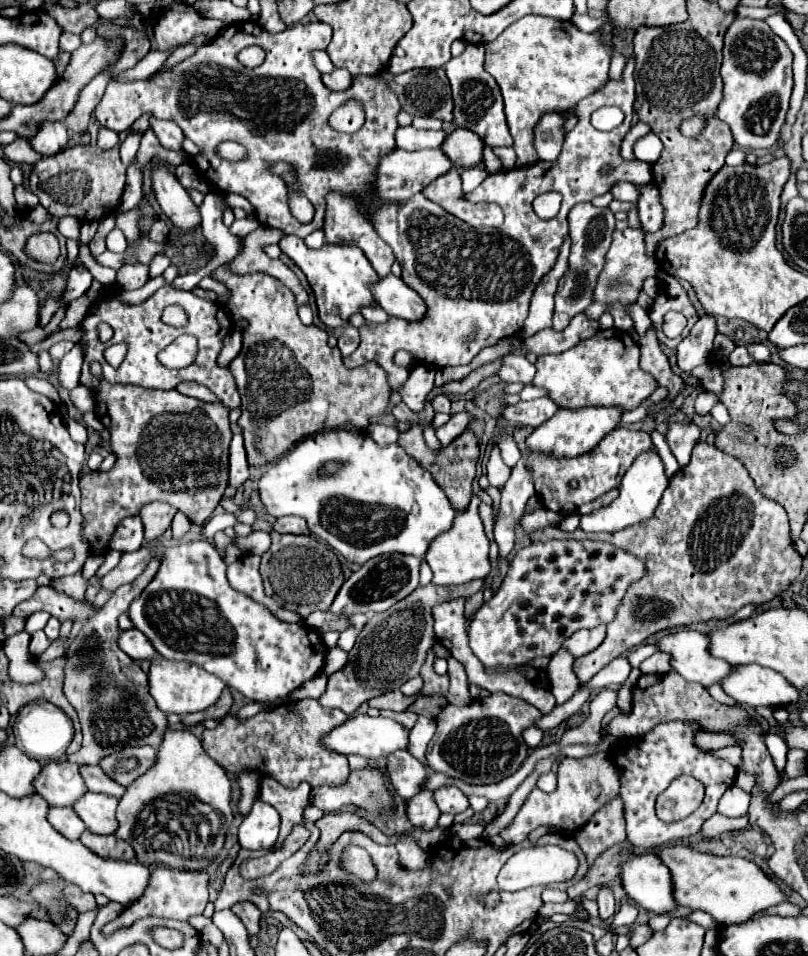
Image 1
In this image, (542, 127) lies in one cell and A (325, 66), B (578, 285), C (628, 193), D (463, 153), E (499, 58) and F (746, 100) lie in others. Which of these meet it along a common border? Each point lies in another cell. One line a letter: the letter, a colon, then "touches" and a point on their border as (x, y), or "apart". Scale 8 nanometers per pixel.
A: apart
B: apart
C: apart
D: apart
E: touches (534, 126)
F: apart

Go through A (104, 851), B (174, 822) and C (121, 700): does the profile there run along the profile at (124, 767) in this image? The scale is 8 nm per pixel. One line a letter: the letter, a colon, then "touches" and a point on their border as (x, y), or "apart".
A: apart
B: touches (146, 770)
C: touches (127, 746)

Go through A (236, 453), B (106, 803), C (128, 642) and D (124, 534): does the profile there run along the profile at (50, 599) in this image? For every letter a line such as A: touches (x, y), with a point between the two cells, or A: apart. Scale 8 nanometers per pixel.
A: apart
B: apart
C: apart
D: apart

